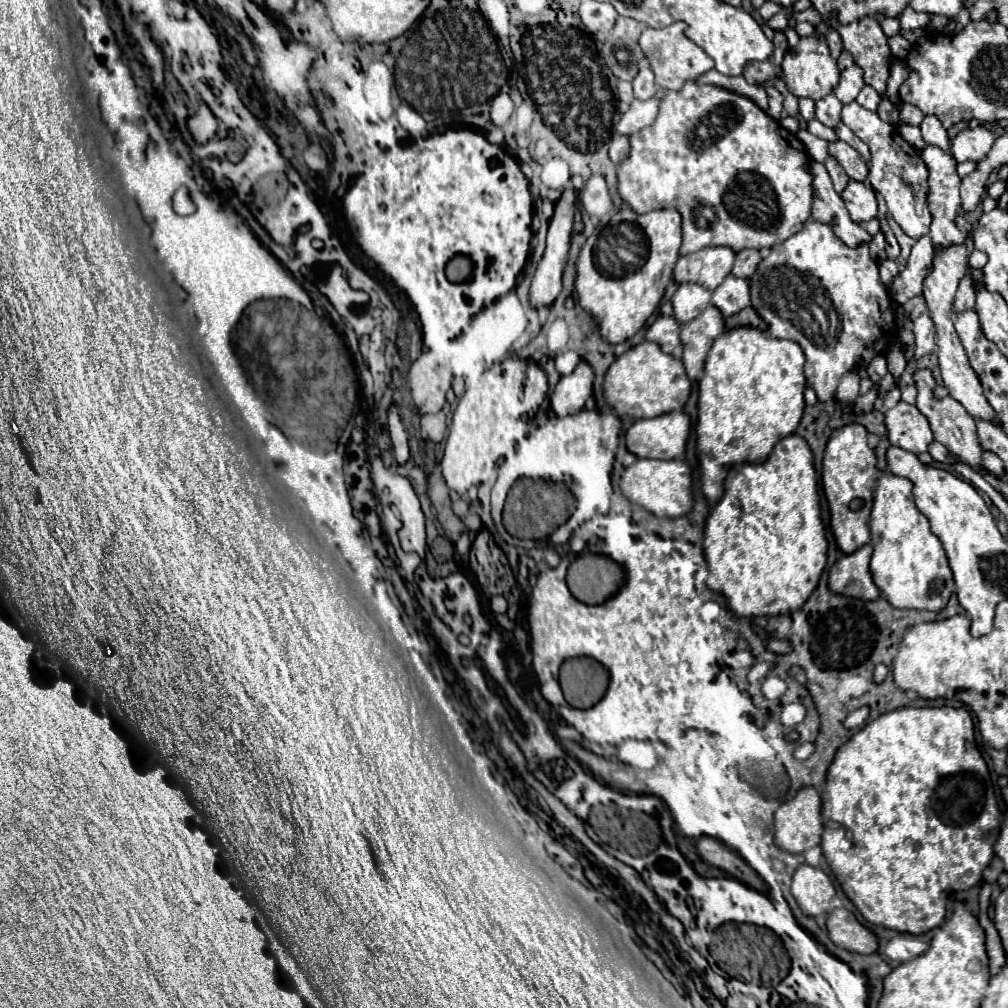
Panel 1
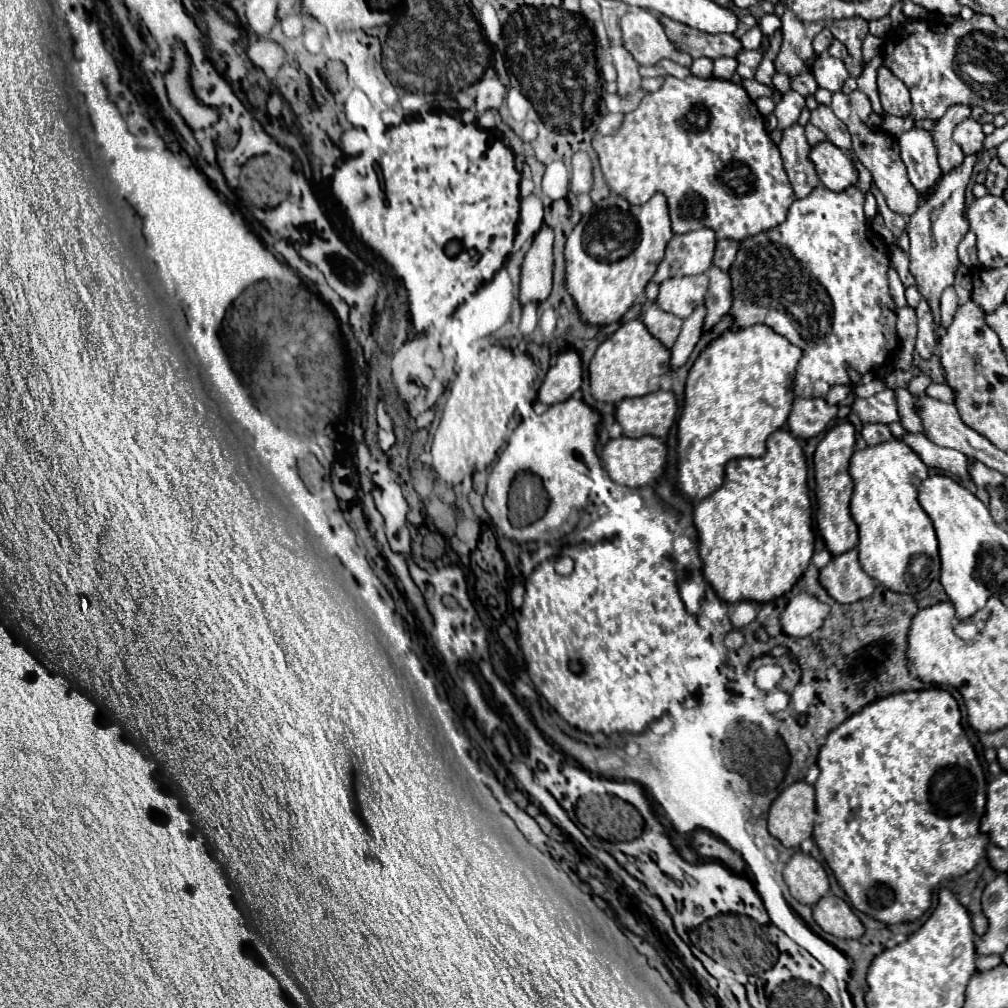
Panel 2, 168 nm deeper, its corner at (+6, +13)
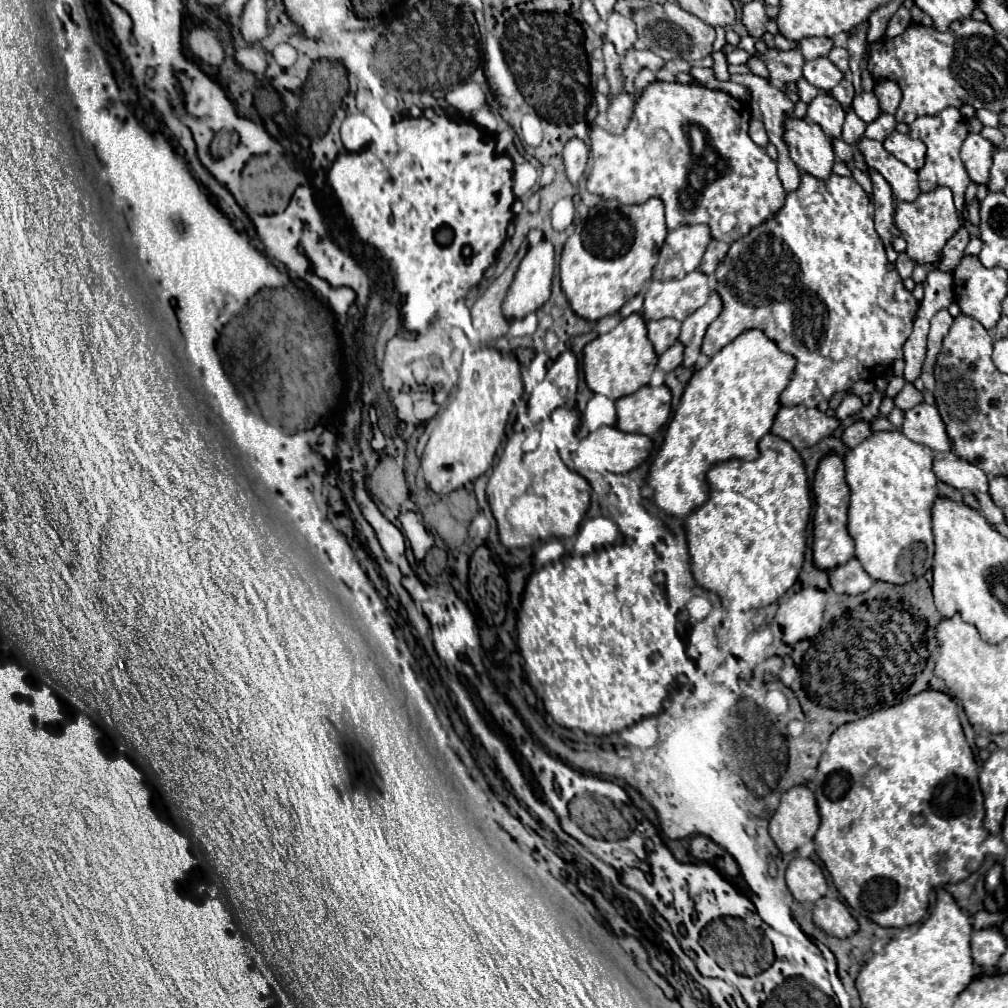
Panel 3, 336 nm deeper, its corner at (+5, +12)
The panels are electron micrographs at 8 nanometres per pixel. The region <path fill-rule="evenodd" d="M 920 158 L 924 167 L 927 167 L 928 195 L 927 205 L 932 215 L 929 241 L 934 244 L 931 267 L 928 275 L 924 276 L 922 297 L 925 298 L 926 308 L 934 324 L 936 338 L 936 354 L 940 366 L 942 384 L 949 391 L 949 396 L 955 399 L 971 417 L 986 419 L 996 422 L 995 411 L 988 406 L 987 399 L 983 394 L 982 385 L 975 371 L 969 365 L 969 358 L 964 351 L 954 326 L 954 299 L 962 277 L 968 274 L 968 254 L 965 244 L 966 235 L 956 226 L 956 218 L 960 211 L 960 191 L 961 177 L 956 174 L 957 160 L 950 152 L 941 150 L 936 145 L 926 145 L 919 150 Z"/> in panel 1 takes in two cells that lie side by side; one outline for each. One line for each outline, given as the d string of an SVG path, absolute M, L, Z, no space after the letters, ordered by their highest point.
M926 145L919 150L920 158L924 167L927 167L928 195L927 205L932 215L929 241L934 244L934 248L948 247L948 244L965 244L966 235L956 226L956 218L960 211L960 191L961 177L956 174L957 160L950 152L941 150L936 145Z
M948 244L948 247L934 248L931 267L923 280L922 297L925 298L926 308L929 310L928 314L930 314L934 324L936 354L938 355L942 384L949 391L949 396L961 403L971 417L978 417L995 423L995 411L992 411L991 406L988 406L982 385L975 371L972 371L971 365L969 365L969 358L954 326L953 303L959 282L965 274L968 274L967 255L967 247L964 244Z

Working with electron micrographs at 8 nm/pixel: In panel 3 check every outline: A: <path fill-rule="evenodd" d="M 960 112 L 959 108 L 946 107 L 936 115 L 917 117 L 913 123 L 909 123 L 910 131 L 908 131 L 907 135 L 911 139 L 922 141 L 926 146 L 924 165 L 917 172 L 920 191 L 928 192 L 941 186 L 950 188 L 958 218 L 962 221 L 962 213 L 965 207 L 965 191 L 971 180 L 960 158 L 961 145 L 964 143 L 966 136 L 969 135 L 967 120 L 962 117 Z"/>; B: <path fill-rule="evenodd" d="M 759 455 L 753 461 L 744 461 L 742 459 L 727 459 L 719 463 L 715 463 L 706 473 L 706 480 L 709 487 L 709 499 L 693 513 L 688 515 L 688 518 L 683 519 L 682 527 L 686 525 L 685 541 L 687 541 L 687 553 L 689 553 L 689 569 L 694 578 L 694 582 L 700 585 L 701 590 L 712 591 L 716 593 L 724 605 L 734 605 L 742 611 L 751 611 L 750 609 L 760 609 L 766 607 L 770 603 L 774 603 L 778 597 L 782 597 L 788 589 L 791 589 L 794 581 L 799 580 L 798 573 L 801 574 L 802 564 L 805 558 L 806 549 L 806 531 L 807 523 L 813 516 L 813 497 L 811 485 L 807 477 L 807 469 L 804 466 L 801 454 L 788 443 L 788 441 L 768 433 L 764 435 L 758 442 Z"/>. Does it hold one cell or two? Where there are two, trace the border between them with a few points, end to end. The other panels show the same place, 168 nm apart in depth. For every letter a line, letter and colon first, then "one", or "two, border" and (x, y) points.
A: one
B: one

